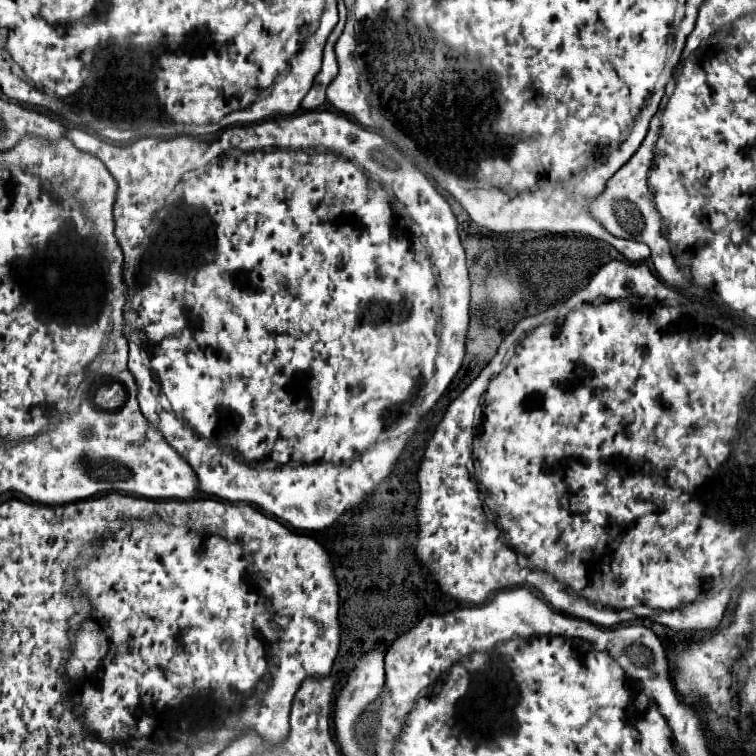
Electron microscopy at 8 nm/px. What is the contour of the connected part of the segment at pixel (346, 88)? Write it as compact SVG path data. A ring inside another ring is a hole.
M342 32L342 36L336 42L336 58L338 58L338 74L330 82L326 90L326 97L330 104L334 104L336 110L340 110L352 122L372 126L370 118L370 106L366 102L366 96L358 88L358 70L352 58L352 52L356 48L356 40L352 40L352 32Z

